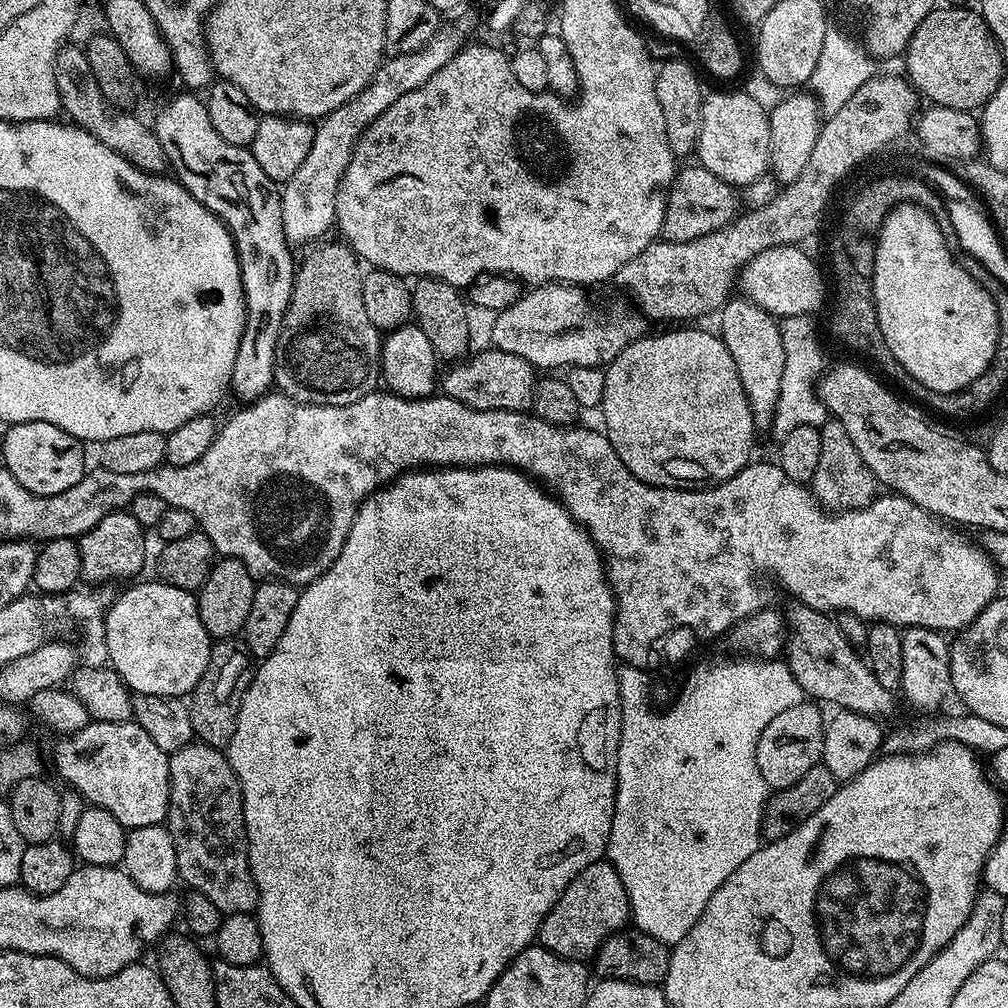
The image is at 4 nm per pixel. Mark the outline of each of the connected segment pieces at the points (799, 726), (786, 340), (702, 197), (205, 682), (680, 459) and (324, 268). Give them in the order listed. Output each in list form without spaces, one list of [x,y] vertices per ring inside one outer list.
[[[805,702],[782,710],[762,730],[762,738],[756,747],[756,761],[762,778],[769,789],[779,790],[798,782],[806,770],[821,763],[824,754],[825,713],[820,713],[821,705],[816,702]]]
[[[790,315],[779,321],[782,334],[782,346],[785,351],[785,365],[782,370],[779,386],[778,406],[772,420],[771,431],[775,439],[781,440],[791,430],[799,426],[814,425],[820,427],[830,417],[824,403],[816,396],[816,384],[826,368],[824,352],[816,334],[816,324],[813,315]]]
[[[699,164],[679,169],[668,194],[661,237],[674,243],[690,241],[729,224],[741,211],[736,192],[733,185],[727,184]]]
[[[220,638],[212,645],[210,662],[198,682],[198,686],[190,693],[190,722],[195,739],[211,748],[227,749],[230,738],[234,738],[234,730],[238,726],[238,710],[242,706],[242,698],[252,685],[254,675],[254,657],[242,638]]]
[[[676,326],[673,332],[660,332],[657,336],[645,334],[639,340],[632,341],[614,358],[612,363],[604,368],[604,389],[602,403],[598,409],[599,415],[604,415],[602,429],[608,441],[618,450],[618,458],[642,482],[653,484],[655,488],[713,488],[715,484],[726,482],[734,478],[753,459],[752,447],[756,444],[758,429],[754,422],[754,414],[750,410],[750,402],[746,398],[746,390],[742,388],[742,378],[738,376],[738,366],[734,358],[730,358],[730,350],[726,350],[724,341],[715,331],[707,332],[704,328],[686,328],[690,326]]]
[[[347,243],[324,244],[313,247],[308,257],[299,261],[294,286],[290,294],[290,306],[278,334],[274,384],[283,395],[299,404],[325,404],[346,406],[358,402],[366,394],[377,391],[382,380],[380,370],[380,346],[382,333],[370,322],[366,306],[362,302],[364,272],[361,261]]]

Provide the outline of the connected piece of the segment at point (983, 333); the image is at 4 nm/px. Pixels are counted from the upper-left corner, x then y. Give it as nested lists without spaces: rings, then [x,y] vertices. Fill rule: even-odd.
[[[897,203],[889,211],[876,239],[870,287],[876,299],[878,326],[888,355],[914,376],[919,387],[929,392],[961,392],[992,364],[1000,337],[996,303],[974,278],[970,278],[967,267],[959,259],[953,259],[938,222],[926,209],[917,204]]]

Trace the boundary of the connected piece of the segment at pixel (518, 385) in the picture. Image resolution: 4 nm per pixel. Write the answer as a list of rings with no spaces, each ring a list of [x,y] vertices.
[[[489,347],[488,352],[480,352],[469,355],[467,358],[461,359],[459,362],[453,363],[448,373],[442,376],[442,392],[443,395],[454,398],[458,402],[462,402],[471,408],[478,410],[490,410],[491,408],[505,408],[511,412],[519,412],[527,409],[533,403],[534,389],[534,369],[530,362],[526,362],[526,358],[518,358],[518,354],[506,354],[502,350]]]

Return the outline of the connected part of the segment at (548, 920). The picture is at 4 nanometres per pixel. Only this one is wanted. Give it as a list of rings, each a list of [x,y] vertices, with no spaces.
[[[607,859],[596,860],[566,886],[550,914],[546,914],[538,940],[562,958],[584,962],[595,957],[605,938],[621,931],[629,920],[626,886],[622,886],[618,870]]]

